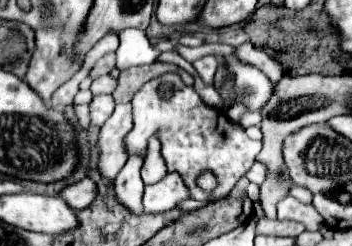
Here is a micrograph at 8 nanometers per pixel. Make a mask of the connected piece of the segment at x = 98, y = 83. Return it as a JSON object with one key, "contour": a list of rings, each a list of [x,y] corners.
{"contour":[[[109,74],[98,77],[93,80],[90,89],[98,89],[98,94],[104,93],[104,89],[115,89],[117,87],[117,80],[112,78]]]}

